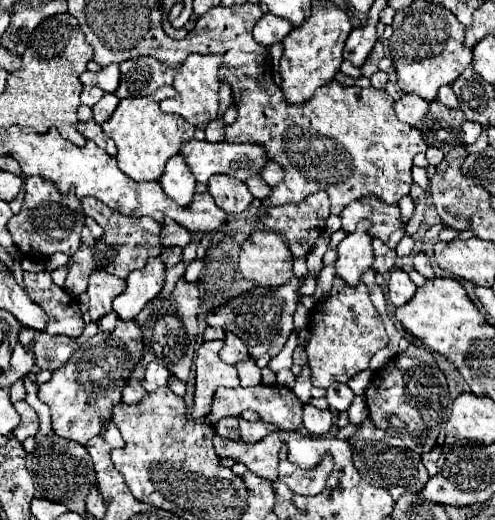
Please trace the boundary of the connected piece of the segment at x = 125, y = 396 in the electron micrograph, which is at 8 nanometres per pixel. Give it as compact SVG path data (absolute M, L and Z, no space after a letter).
M136 365L136 369L134 369L130 381L128 381L128 387L122 393L122 401L124 403L132 405L132 403L136 403L136 401L140 401L142 397L148 395L148 391L142 387L142 379L144 379L144 367Z

